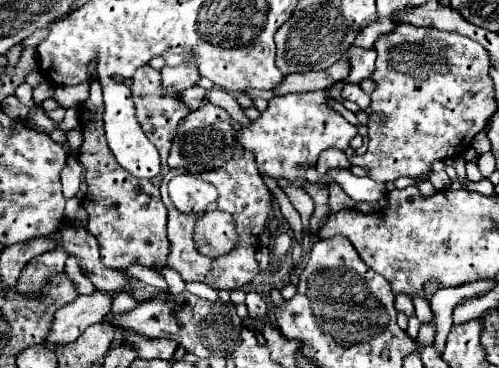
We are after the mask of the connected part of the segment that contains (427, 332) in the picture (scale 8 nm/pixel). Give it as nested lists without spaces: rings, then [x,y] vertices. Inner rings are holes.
[[[433,318],[429,324],[421,324],[417,340],[423,342],[423,344],[433,344],[433,340],[435,340],[435,332],[437,332],[437,326],[435,326],[435,318]]]

